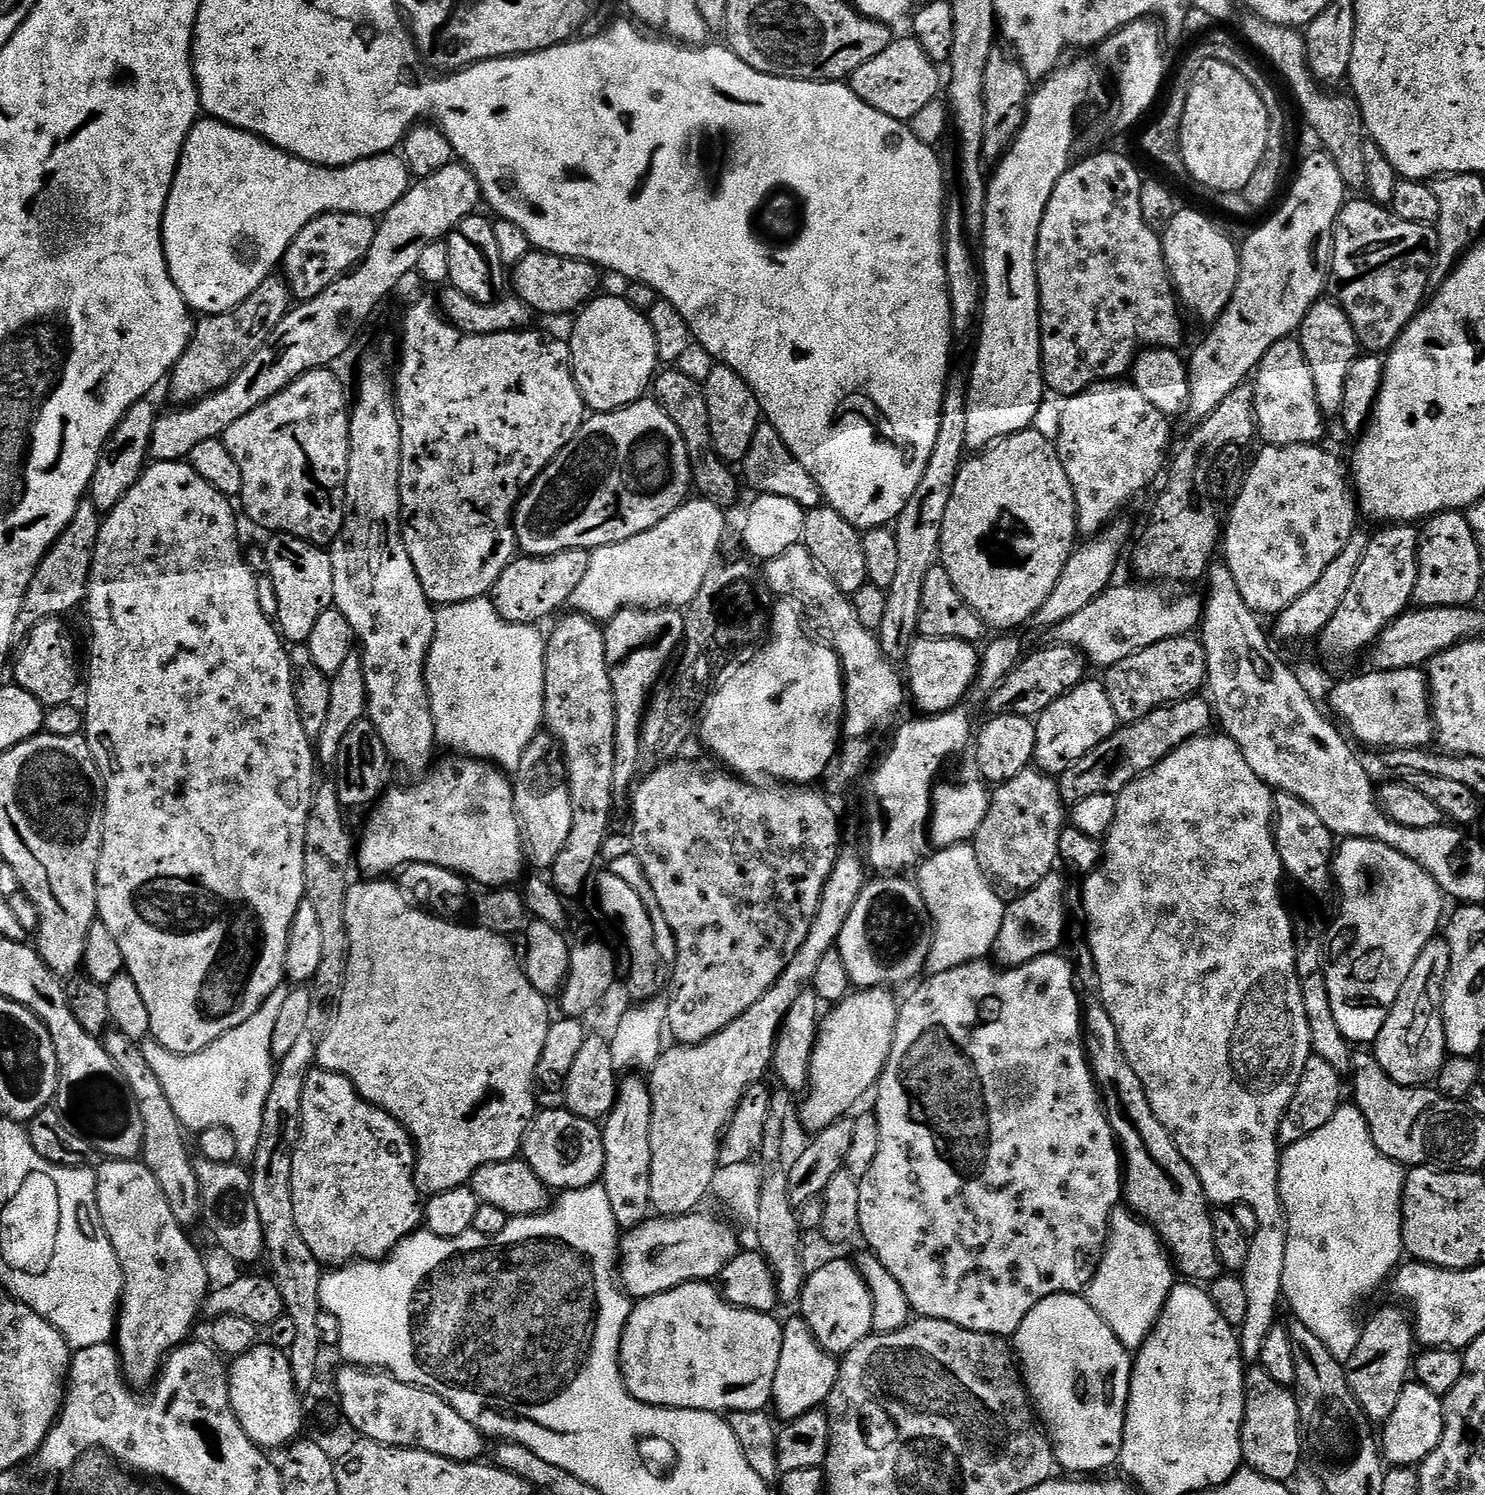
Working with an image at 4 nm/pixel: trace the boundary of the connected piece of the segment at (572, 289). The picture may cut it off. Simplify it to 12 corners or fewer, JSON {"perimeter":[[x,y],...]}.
{"perimeter":[[529,250],[510,284],[533,313],[556,316],[597,295],[601,269]]}

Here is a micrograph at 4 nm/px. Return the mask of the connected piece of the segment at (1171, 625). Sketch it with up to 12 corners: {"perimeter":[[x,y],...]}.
{"perimeter":[[1152,582],[1109,586],[1055,625],[1061,645],[1113,668],[1195,633],[1202,600]]}

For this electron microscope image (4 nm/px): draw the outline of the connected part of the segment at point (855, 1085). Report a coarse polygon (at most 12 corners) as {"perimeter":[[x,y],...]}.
{"perimeter":[[884,988],[818,1024],[798,1108],[819,1130],[875,1089],[896,1034]]}

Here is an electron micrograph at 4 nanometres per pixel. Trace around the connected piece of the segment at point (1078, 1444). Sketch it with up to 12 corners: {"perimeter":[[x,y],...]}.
{"perimeter":[[1083,1295],[1026,1314],[1028,1399],[1068,1474],[1120,1458],[1133,1357]]}

